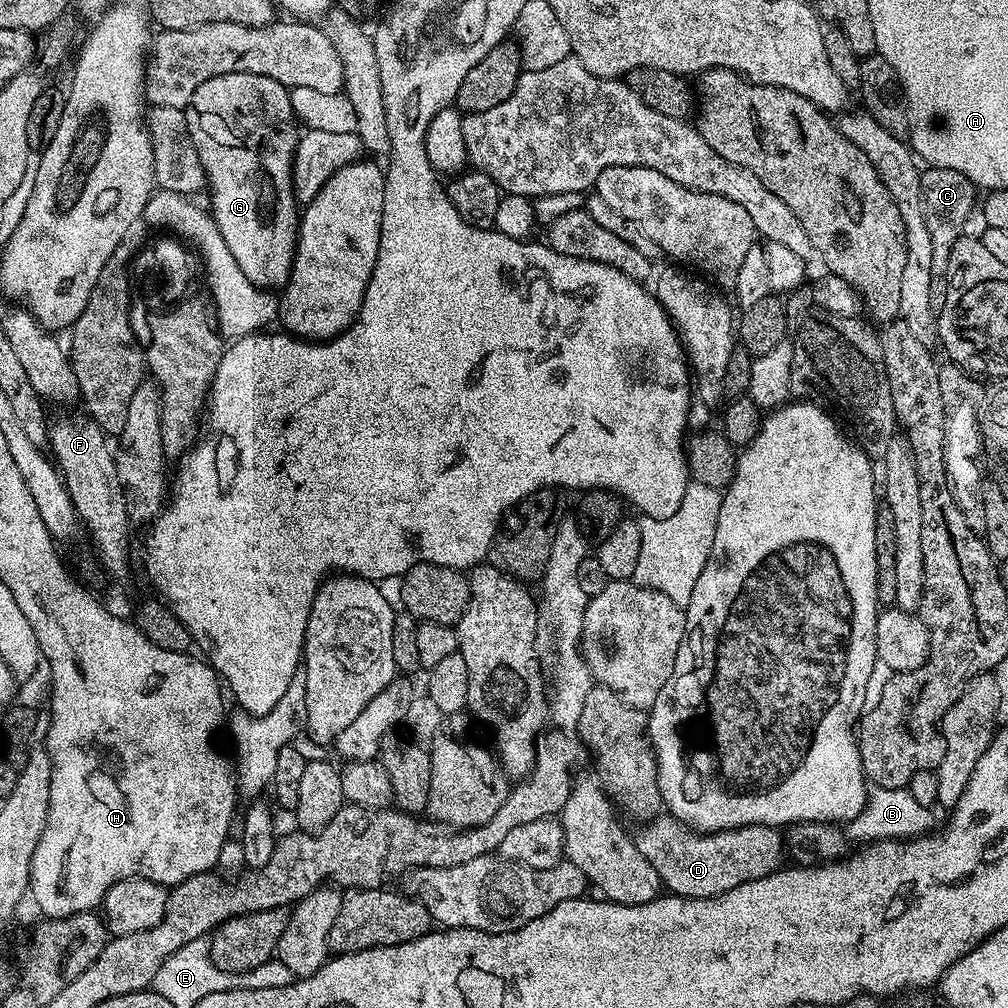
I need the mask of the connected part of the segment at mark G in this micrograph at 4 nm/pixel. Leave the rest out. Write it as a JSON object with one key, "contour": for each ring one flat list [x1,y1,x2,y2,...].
{"contour":[[231,72,230,74,218,74,218,78,210,78,210,82,202,82,198,90,194,90,194,98,188,103,184,113,190,138,198,150,198,158,204,167,204,178,207,191,212,191,212,205,210,211,214,222,218,226,219,233,222,234,223,241,230,249,230,254,234,254,234,262,238,262,242,274,250,282,254,282,259,288,265,290,280,290,288,283,288,275,292,269,292,259,296,257,296,234,298,231,298,201,295,195,289,194,292,186,292,156,296,153,296,141,298,139,298,121,292,114,292,97,289,89,283,88,274,78,266,78,262,74,242,74,241,72]]}

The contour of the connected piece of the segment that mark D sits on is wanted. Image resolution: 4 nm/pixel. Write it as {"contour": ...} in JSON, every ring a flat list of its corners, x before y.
{"contour":[[661,814,641,828,644,829,634,836,638,850,642,858,658,870,661,885,674,896,710,898,726,894,726,890,734,890,734,886,742,886,742,882,779,872,785,863,785,837,780,837,779,829,767,828,765,824,751,824,721,832,698,832,673,816]]}

